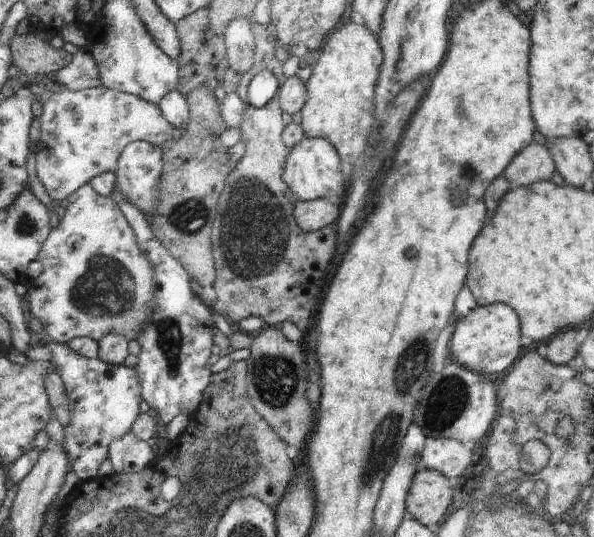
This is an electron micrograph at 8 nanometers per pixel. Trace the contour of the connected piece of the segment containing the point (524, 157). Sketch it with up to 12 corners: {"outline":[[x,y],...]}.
{"outline":[[533,140],[503,175],[514,189],[550,180],[554,162]]}

